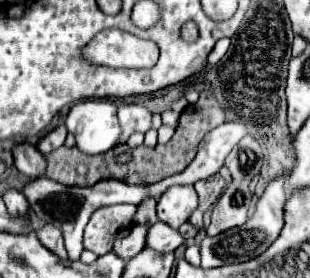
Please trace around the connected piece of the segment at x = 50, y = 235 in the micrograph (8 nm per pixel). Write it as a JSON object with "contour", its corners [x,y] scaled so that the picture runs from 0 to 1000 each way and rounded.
{"contour":[[[148,806],[148,813],[142,813],[135,827],[123,827],[116,842],[123,842],[123,863],[129,863],[155,899],[168,899],[200,942],[219,935],[219,921],[213,921],[213,892],[206,892],[206,871],[200,871],[200,835],[194,835],[181,813]]]}

